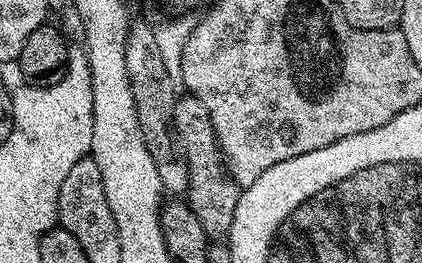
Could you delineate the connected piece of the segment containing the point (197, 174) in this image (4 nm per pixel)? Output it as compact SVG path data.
M181 95L174 106L172 131L188 163L186 203L194 210L198 222L202 222L208 237L216 242L223 241L234 222L234 210L238 210L238 198L242 189L228 174L224 155L220 152L218 138L214 134L214 126L210 122L210 114L206 114L206 106L202 106L198 98Z

